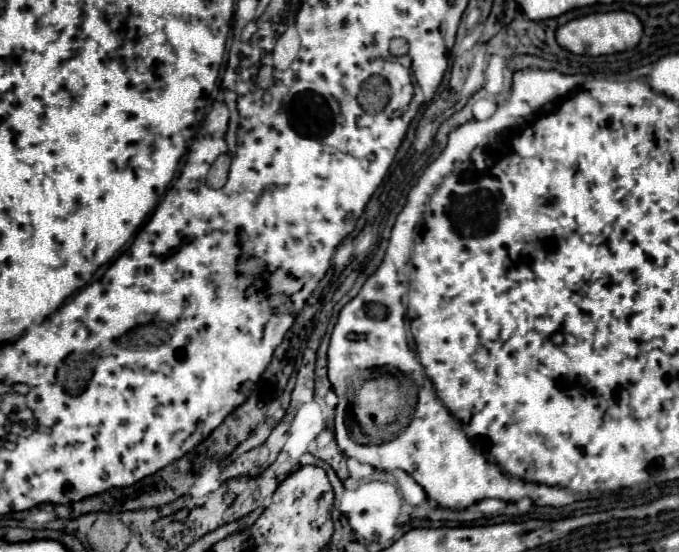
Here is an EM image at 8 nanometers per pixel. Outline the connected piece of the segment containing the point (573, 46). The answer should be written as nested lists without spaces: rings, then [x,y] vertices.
[[[608,11],[608,13],[592,13],[580,19],[572,19],[556,31],[556,41],[560,47],[574,55],[584,55],[590,51],[592,57],[612,55],[620,51],[630,51],[638,45],[642,37],[642,23],[634,13],[628,11]]]

